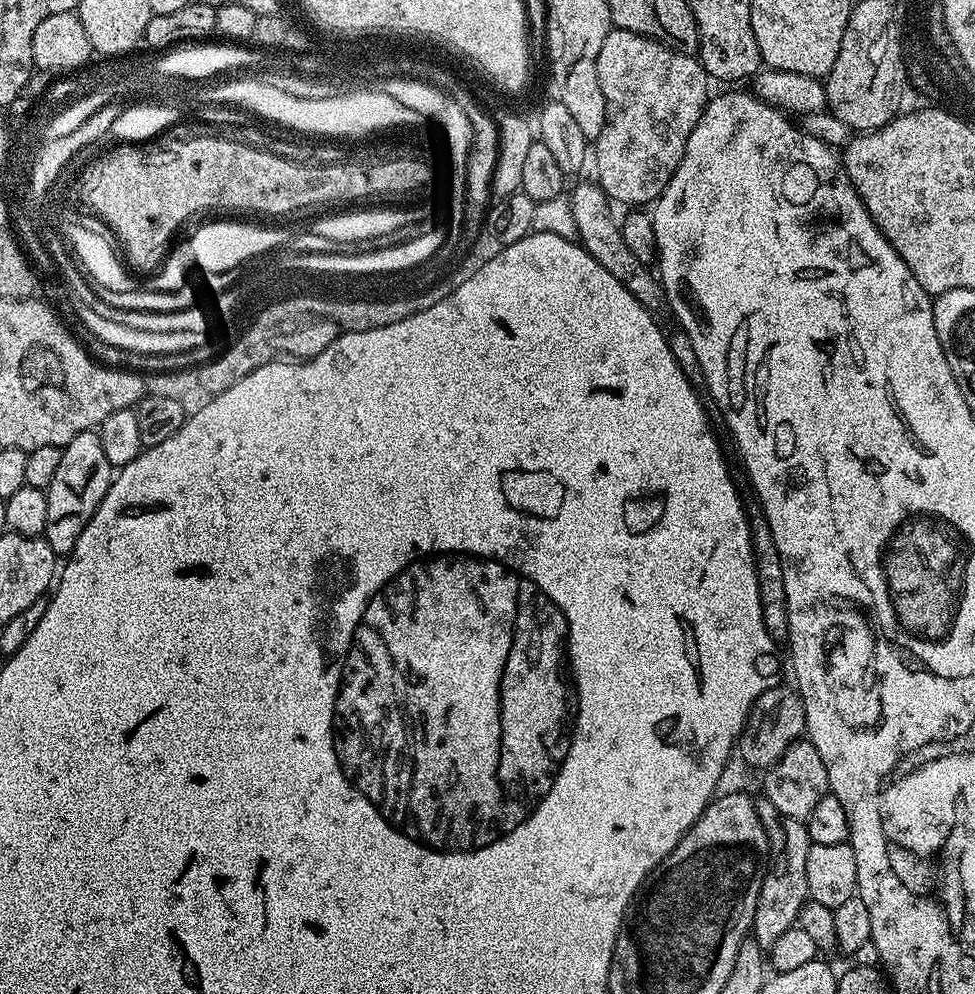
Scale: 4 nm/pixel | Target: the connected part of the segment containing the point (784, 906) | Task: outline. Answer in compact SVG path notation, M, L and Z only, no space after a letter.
M763 798L756 800L756 809L768 835L768 847L774 863L764 874L758 894L758 906L754 906L750 936L760 949L771 950L774 942L778 942L778 938L782 938L782 934L786 934L786 930L790 930L799 921L802 906L809 899L806 886L806 854L813 843L808 837L808 825L804 820L790 820L781 816L779 810Z

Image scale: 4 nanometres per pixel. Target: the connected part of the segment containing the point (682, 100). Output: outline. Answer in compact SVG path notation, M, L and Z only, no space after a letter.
M615 26L606 34L602 50L598 50L596 69L602 98L606 98L606 122L602 126L602 134L594 141L595 179L608 195L609 201L621 200L628 204L624 206L651 205L660 199L674 170L678 170L686 142L698 118L704 113L704 106L710 99L708 72L695 55L676 52L650 36L639 36Z

